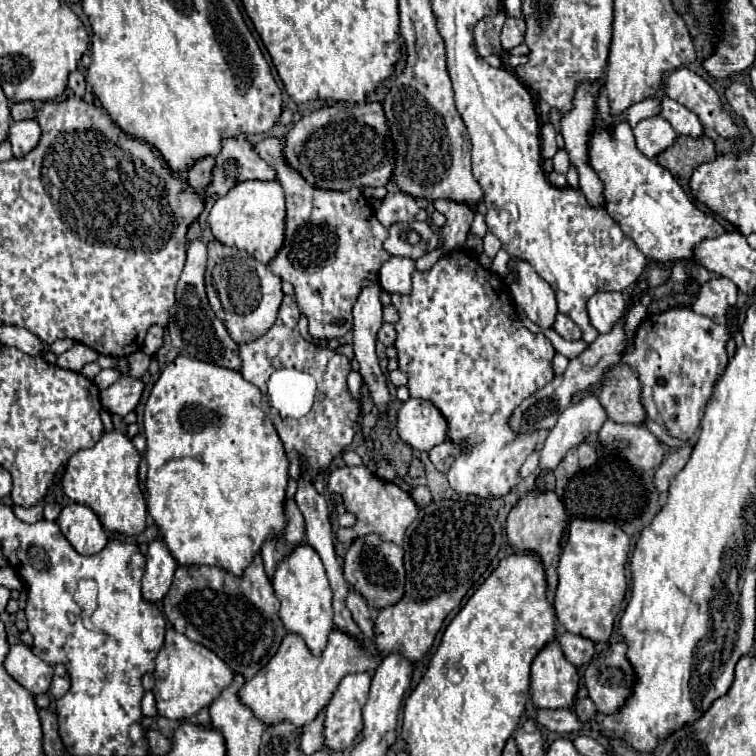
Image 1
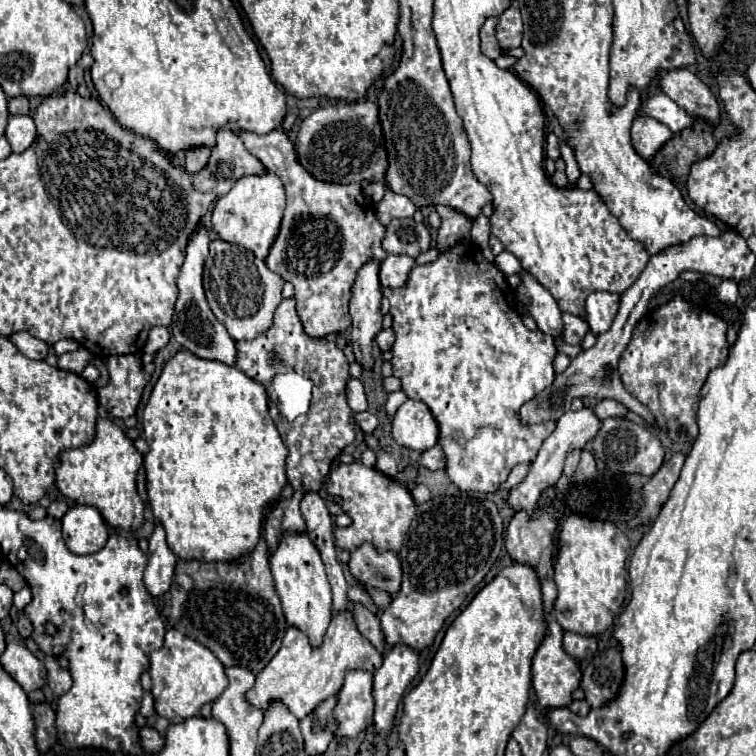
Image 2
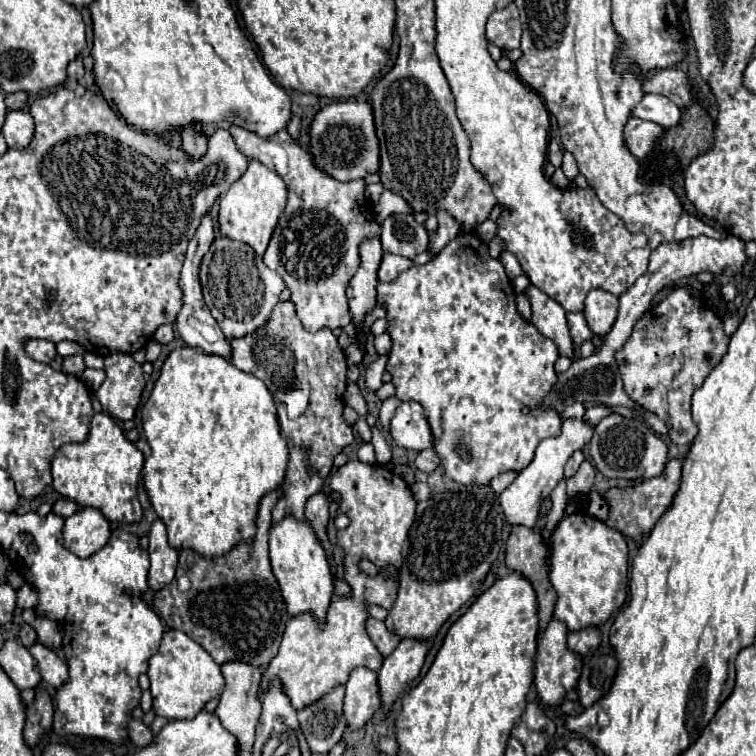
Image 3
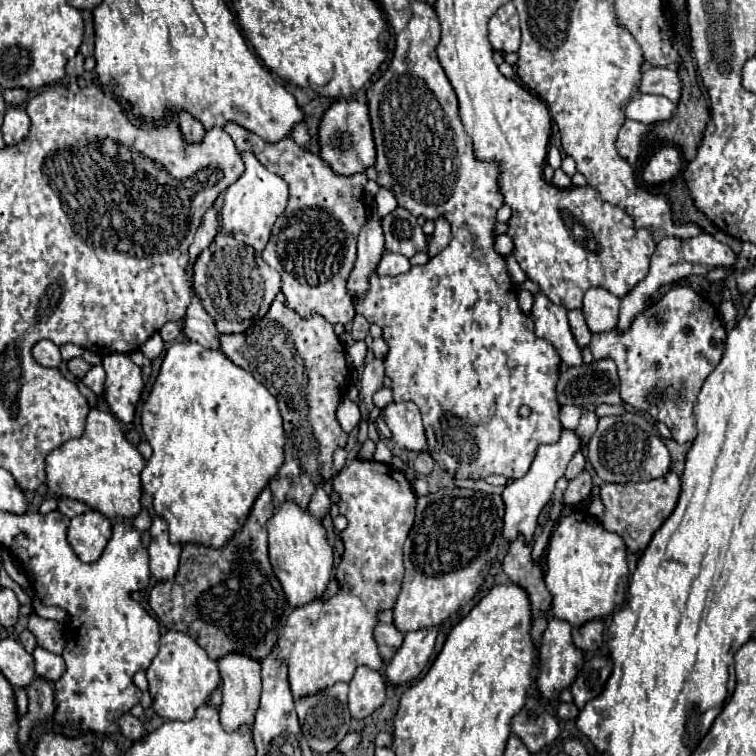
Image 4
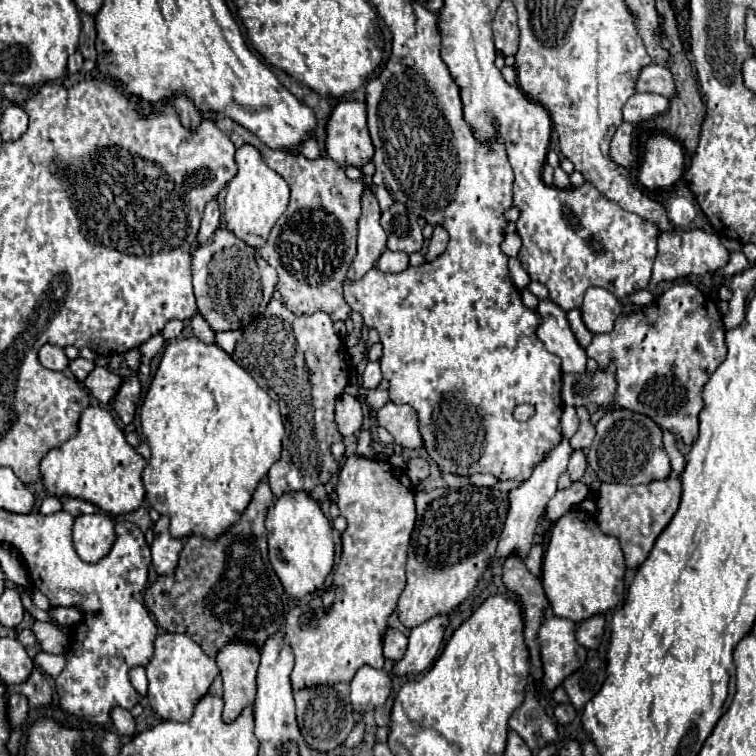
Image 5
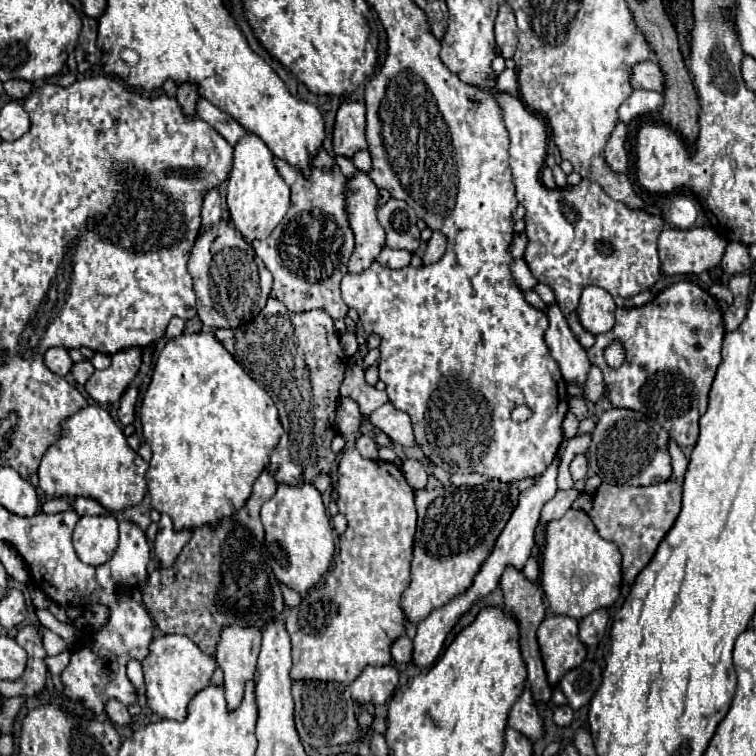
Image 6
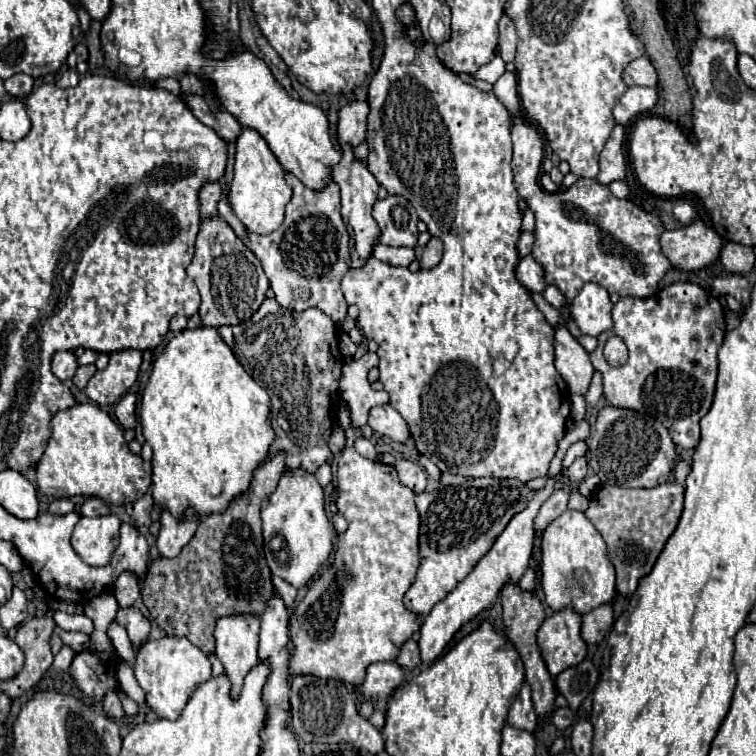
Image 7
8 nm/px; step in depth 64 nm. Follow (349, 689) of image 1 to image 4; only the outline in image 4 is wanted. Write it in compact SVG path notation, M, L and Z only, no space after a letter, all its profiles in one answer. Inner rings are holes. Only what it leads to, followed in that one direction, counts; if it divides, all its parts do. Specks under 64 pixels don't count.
M358 666L348 692L348 710L354 720L364 720L374 710L384 704L386 698L386 680L380 672L366 666Z

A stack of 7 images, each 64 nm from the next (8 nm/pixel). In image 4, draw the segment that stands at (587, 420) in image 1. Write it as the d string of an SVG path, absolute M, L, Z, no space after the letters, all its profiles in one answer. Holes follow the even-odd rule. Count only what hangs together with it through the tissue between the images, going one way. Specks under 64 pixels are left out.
M564 428L560 440L554 442L554 444L542 444L538 448L538 452L536 452L536 458L534 458L530 470L522 478L512 480L504 488L502 500L504 500L504 506L506 506L506 514L504 514L504 538L506 540L514 540L518 534L526 536L528 542L532 540L536 524L538 524L538 514L550 502L554 486L556 486L556 480L564 476L566 464L570 462L574 452L580 450L580 446L582 446L582 438L578 436L578 432Z

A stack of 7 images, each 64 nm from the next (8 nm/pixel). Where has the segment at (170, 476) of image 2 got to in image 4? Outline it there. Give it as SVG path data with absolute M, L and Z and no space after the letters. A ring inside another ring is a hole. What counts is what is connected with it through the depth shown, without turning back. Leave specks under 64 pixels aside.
M176 342L168 348L160 374L152 386L152 392L142 406L142 430L144 430L148 444L152 446L152 456L148 458L144 470L142 470L142 486L144 486L146 494L152 498L154 512L168 522L170 542L180 544L180 546L194 542L194 544L210 546L210 548L224 548L228 544L228 540L232 540L232 536L242 530L256 496L278 476L278 470L284 464L284 430L282 430L282 418L280 418L276 398L250 372L242 370L232 360L228 360L222 350L220 352L206 350L200 344L192 344L192 342Z

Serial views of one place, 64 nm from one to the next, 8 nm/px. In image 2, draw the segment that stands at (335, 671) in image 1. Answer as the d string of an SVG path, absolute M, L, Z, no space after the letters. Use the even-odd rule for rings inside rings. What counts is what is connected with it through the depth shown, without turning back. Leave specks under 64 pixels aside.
M352 612L336 614L328 626L324 636L324 644L320 648L312 648L302 630L290 626L284 634L282 646L276 656L266 664L266 668L256 676L254 686L246 692L246 700L266 712L272 702L280 702L286 710L290 710L298 720L306 718L316 710L320 702L334 696L344 682L346 672L350 670L368 670L374 672L382 664L382 654L356 632L356 622L352 620Z

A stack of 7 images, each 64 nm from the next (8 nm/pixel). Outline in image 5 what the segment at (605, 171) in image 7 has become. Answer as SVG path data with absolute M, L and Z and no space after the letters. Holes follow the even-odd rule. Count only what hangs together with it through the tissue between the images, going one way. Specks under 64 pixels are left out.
M624 122L616 130L616 134L612 138L612 144L610 144L610 154L616 160L616 164L630 166L634 162L632 144L634 144L634 124Z

